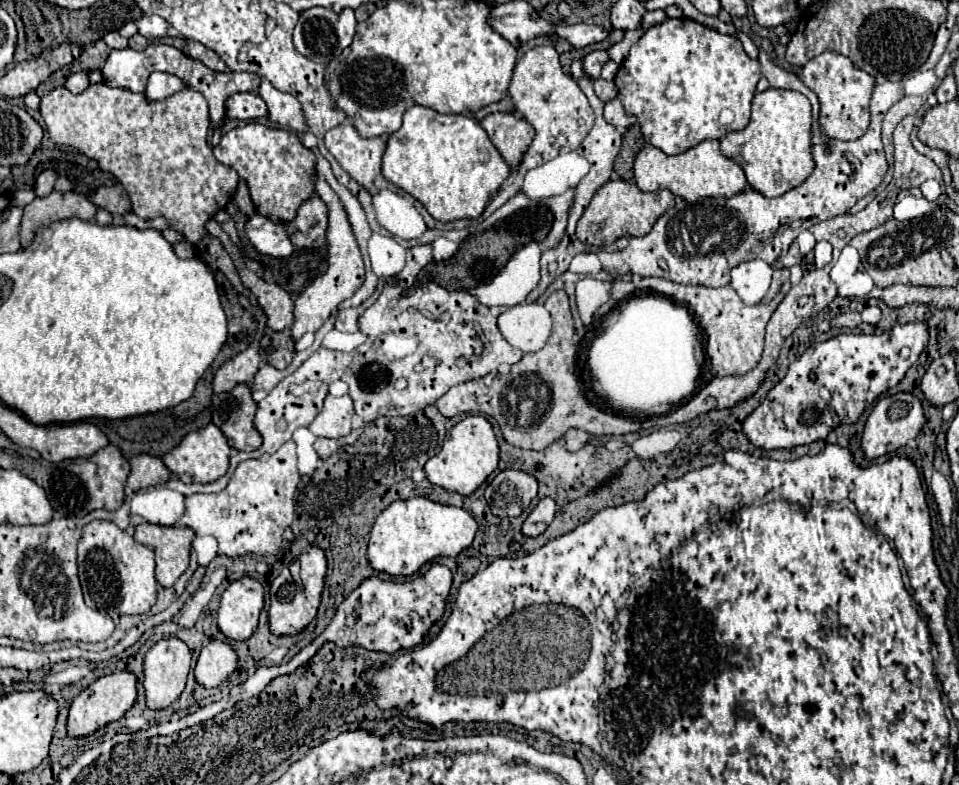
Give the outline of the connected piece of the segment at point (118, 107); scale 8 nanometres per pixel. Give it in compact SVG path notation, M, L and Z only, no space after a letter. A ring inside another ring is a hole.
M92 84L78 96L70 94L66 88L54 88L42 98L40 112L52 142L58 146L72 146L88 158L94 158L104 172L114 174L124 186L134 214L146 220L164 216L168 220L168 228L182 234L184 242L192 246L206 236L204 224L218 210L222 210L236 192L236 184L240 180L238 172L218 162L212 154L212 148L206 144L206 134L210 128L208 102L200 92L180 90L162 102L148 102L144 94L110 88L106 84Z

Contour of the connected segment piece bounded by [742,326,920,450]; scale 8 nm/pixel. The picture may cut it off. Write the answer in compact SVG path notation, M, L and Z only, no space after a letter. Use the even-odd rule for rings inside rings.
M904 326L904 338L900 342L896 338L900 334L892 334L892 342L880 338L880 346L868 342L868 354L864 354L860 334L838 334L806 350L790 364L788 374L766 394L766 400L746 416L742 432L756 448L774 450L812 444L826 438L836 426L856 422L880 394L888 392L888 386L894 388L900 382L900 374L920 354L920 326Z

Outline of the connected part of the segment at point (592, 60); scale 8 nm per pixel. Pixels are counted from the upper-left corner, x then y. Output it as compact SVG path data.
M596 50L596 52L590 52L582 62L584 62L584 70L590 78L600 78L600 72L602 72L602 66L608 62L608 52L606 50Z

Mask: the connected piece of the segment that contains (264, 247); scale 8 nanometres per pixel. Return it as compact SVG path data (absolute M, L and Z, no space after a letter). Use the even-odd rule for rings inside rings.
M254 214L246 222L246 234L248 234L252 246L260 254L268 254L274 258L286 258L294 250L288 234L284 230L284 224L276 224L266 216Z

